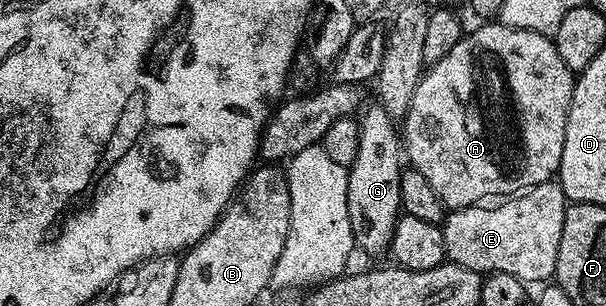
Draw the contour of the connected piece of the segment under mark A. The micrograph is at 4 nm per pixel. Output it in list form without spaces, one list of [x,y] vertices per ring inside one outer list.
[[[482,23],[475,33],[463,35],[444,59],[423,72],[400,125],[405,156],[412,168],[432,183],[436,195],[450,211],[491,199],[506,199],[534,185],[543,185],[560,167],[575,80],[576,75],[560,59],[560,51],[556,51],[545,32]]]

